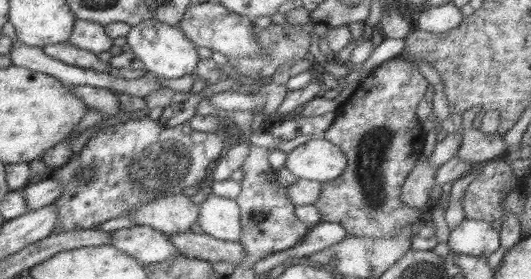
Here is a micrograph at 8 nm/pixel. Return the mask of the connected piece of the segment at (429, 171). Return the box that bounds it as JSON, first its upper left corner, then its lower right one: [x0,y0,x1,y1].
[401,156,436,211]

